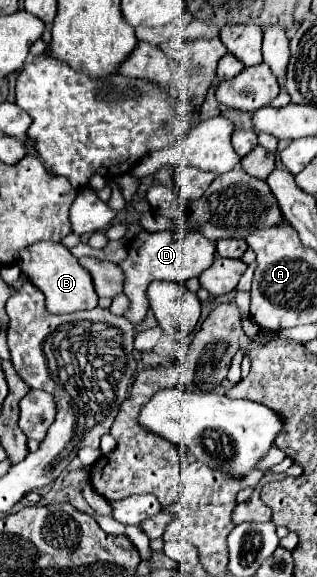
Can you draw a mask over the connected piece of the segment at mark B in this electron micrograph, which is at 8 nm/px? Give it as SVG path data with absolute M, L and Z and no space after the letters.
M37 242L23 250L19 260L21 270L31 278L31 282L45 294L47 310L51 314L69 314L77 310L91 310L97 306L97 294L93 290L91 276L79 266L77 258L61 242Z

